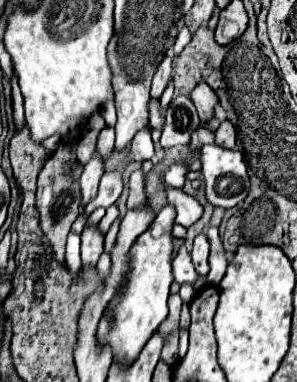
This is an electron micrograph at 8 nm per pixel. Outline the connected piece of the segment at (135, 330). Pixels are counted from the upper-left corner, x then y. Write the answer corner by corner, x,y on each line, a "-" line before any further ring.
166,204
158,212
156,222
152,222
152,226
136,240
136,246
132,246
132,254
130,254
128,280
98,326
98,342
110,344
114,350
114,358
120,360
124,366
126,366
126,358
130,358
132,362
132,358
140,354
140,350
144,348
148,338
154,334
154,330
164,322
162,312
166,312
168,316
166,300
170,294
170,284
174,282
174,276
172,276
174,218
176,218
174,206

